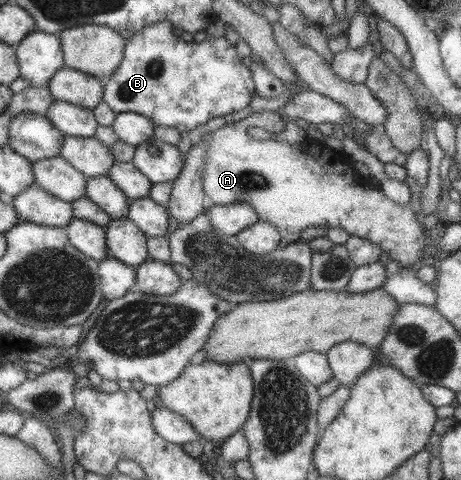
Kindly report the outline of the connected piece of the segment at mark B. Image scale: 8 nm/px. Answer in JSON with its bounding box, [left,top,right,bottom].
[102,23,257,133]

